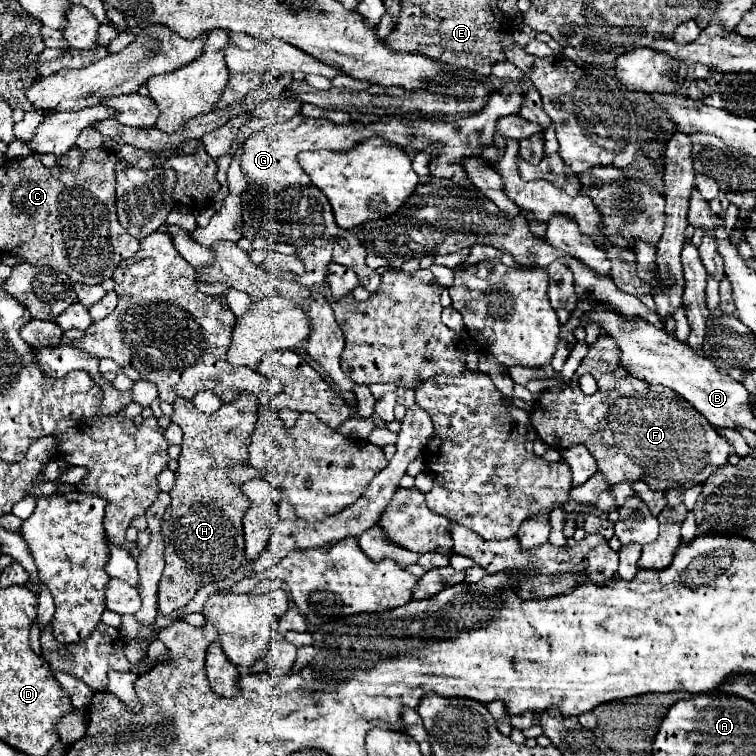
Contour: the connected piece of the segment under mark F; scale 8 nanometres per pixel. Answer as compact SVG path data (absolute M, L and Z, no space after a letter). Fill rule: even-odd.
M595 344L595 348L591 348L591 352L581 360L575 376L577 378L571 382L543 390L539 400L533 404L529 418L539 438L555 450L567 450L575 444L585 444L595 458L599 472L607 476L611 486L625 480L643 480L655 490L689 488L691 484L705 482L717 468L727 464L729 442L717 434L707 418L669 388L635 380L625 368L619 368L619 348L615 348L615 344ZM583 374L591 374L597 380L599 388L593 396L583 394L577 384L579 376Z

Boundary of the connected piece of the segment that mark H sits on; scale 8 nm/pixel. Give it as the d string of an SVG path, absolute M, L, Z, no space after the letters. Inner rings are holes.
M243 396L235 404L223 404L217 412L205 414L195 408L191 400L177 398L173 404L175 412L171 422L183 430L183 444L179 456L179 468L175 470L175 486L171 490L171 504L163 516L163 538L165 538L165 570L159 584L159 614L171 614L185 606L195 592L213 580L225 580L243 564L243 526L241 520L249 508L249 498L243 494L241 484L233 484L229 478L229 466L243 462L249 464L247 446L257 420L255 396Z

